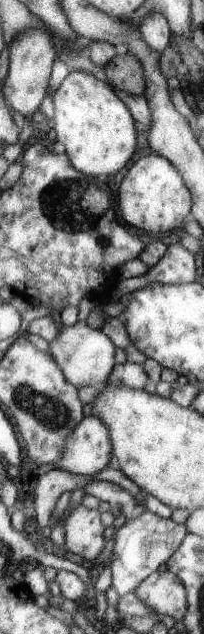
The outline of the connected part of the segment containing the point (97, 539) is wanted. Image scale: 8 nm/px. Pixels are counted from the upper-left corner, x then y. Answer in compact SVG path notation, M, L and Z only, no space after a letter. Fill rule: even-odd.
M79 502L77 506L66 508L63 515L60 512L52 511L49 520L49 527L62 526L65 531L65 549L76 553L83 559L94 561L98 553L104 547L104 525L100 521L98 508L84 507ZM58 516L58 519L54 517Z

